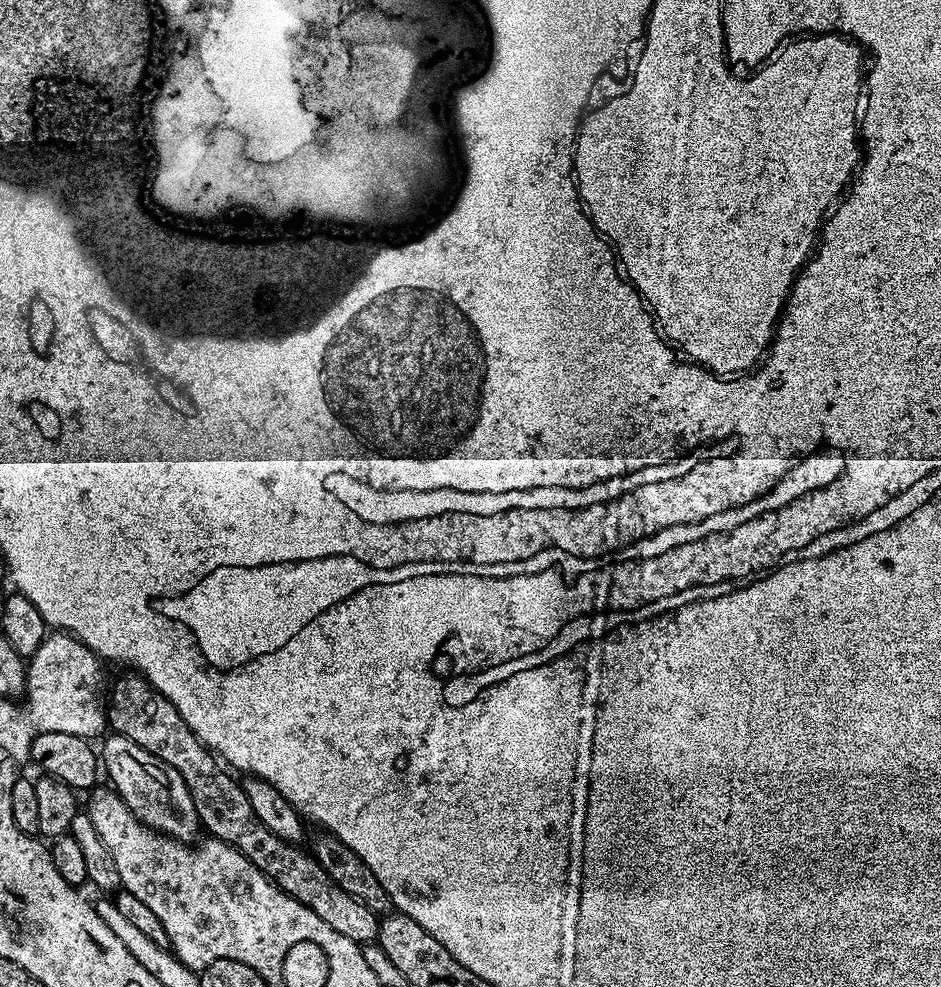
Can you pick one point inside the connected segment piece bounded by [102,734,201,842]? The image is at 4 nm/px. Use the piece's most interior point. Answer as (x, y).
(156, 793)

